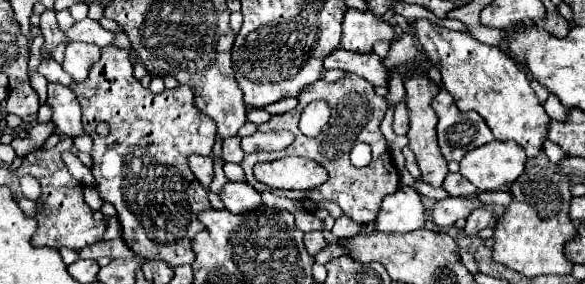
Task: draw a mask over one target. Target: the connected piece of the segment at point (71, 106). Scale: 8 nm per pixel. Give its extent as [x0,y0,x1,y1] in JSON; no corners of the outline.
[47,83,83,137]

